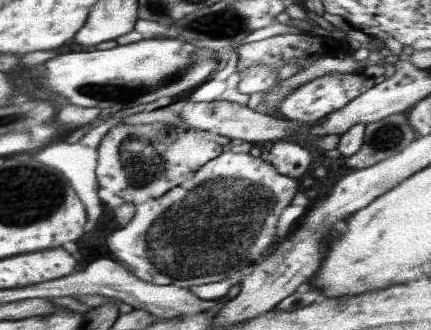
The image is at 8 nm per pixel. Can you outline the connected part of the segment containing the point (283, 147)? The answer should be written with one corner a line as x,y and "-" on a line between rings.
275,142
269,151
269,162
285,176
298,179
312,165
311,149
300,142

